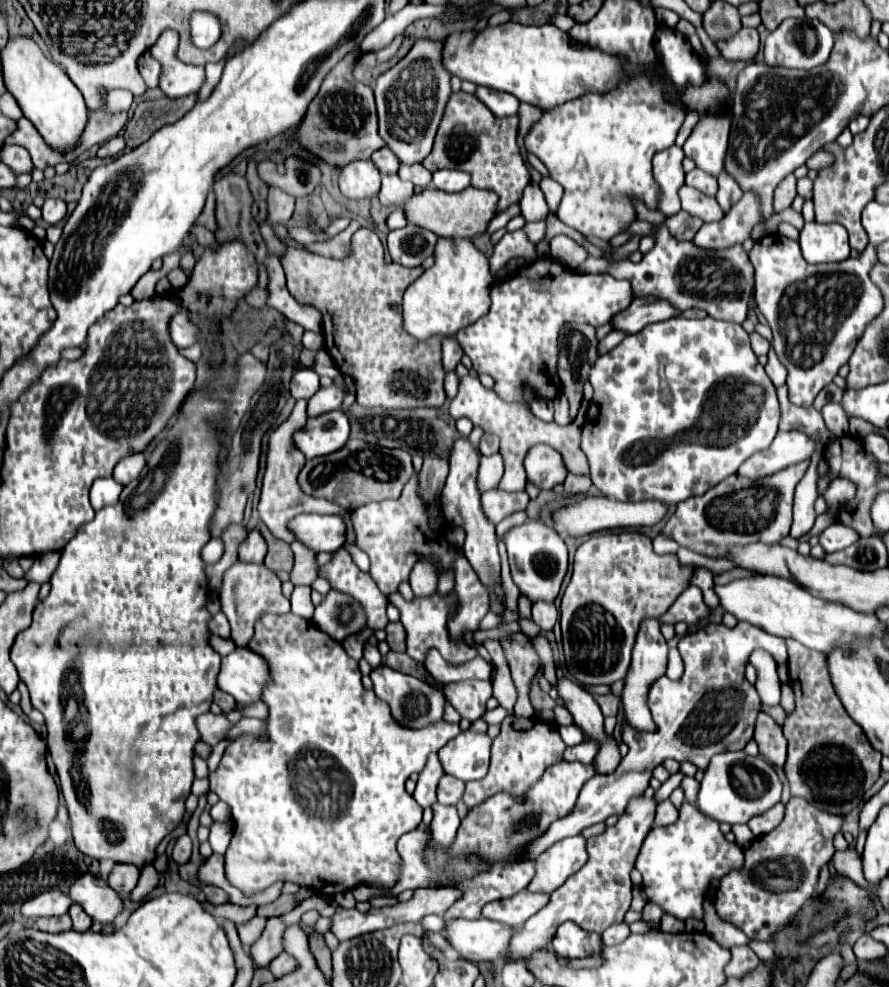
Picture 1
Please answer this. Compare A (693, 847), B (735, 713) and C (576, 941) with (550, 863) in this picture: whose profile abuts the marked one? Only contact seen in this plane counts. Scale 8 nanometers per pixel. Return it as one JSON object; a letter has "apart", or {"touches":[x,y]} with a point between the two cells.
{"A":"apart","B":{"touches":[555,843]},"C":"apart"}

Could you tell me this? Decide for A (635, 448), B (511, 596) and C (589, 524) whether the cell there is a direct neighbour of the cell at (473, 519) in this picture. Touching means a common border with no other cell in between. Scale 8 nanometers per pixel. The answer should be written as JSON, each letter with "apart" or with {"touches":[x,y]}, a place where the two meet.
{"A":"apart","B":{"touches":[499,570]},"C":"apart"}

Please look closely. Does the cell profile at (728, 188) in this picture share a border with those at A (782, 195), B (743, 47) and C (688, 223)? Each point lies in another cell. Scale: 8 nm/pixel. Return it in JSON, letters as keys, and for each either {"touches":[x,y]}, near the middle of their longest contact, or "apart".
{"A":"apart","B":"apart","C":"apart"}

